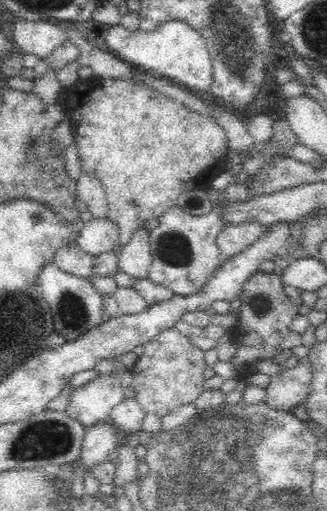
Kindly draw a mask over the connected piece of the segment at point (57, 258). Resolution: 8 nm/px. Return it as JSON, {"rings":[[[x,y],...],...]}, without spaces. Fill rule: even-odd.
{"rings":[[[77,243],[66,244],[58,248],[52,260],[59,269],[82,278],[90,277],[94,261],[95,256],[82,250]]]}

